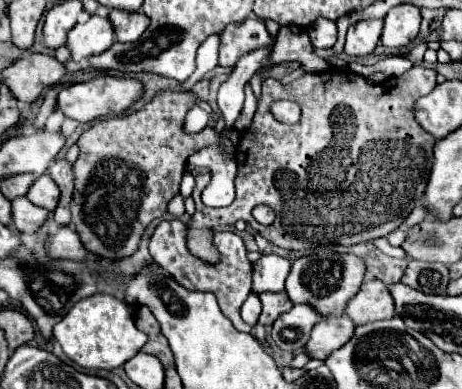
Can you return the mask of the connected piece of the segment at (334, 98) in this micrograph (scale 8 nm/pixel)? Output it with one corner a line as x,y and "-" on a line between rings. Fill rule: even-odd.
412,66
408,72
404,72
402,76
396,76
396,78
386,78
384,82
380,84
366,84
366,80
360,76
360,74
352,74
352,72
344,72
344,70
328,70
328,72
320,72
320,74
304,74
302,78
290,82
288,86
280,84
278,80
272,80
272,78
266,78
262,82
262,98
258,100
258,110
254,114
254,120
250,124
250,128
246,128
240,136
240,144
236,146
236,160
238,160
238,174
236,174
236,200
228,206
228,208
211,208
204,206
202,200
200,200
200,194
204,190
204,186
210,182
210,174
198,174
196,176
196,186
192,190
192,198
196,202
196,214
192,216
192,220
188,222
188,232
186,232
186,246
188,250
200,258
202,262
206,264
214,264
220,260
220,252
214,248
212,244
212,234
220,228
228,228
228,226
234,226
238,220
246,220
250,222
250,226
254,226
256,232
260,232
268,242
272,242
274,246
280,246
280,248
286,248
286,250
308,250
308,248
318,248
322,244
340,244
340,246
352,246
352,244
360,244
360,242
370,242
374,238
380,238
380,236
386,236
390,234
392,230
400,228
402,222
406,220
406,216
414,210
416,204
420,204
422,196
424,196
424,190
426,190
426,184
428,184
428,176
430,176
430,168
432,168
432,160
434,160
434,154
432,154
432,148
434,148
434,142
436,138
432,138
432,134
428,134
418,122
416,118
412,116
412,110
414,110
414,102
420,98
420,96
426,96
434,90
436,86
436,72
432,68
424,68
424,66
-
274,100
292,100
296,102
300,108
302,108
302,118
298,124
294,126
286,126
286,124
280,124
278,120
272,118
270,114
270,104
-
258,204
268,204
274,208
276,212
276,222
272,226
262,226
258,224
254,218
252,218
252,210
254,206

